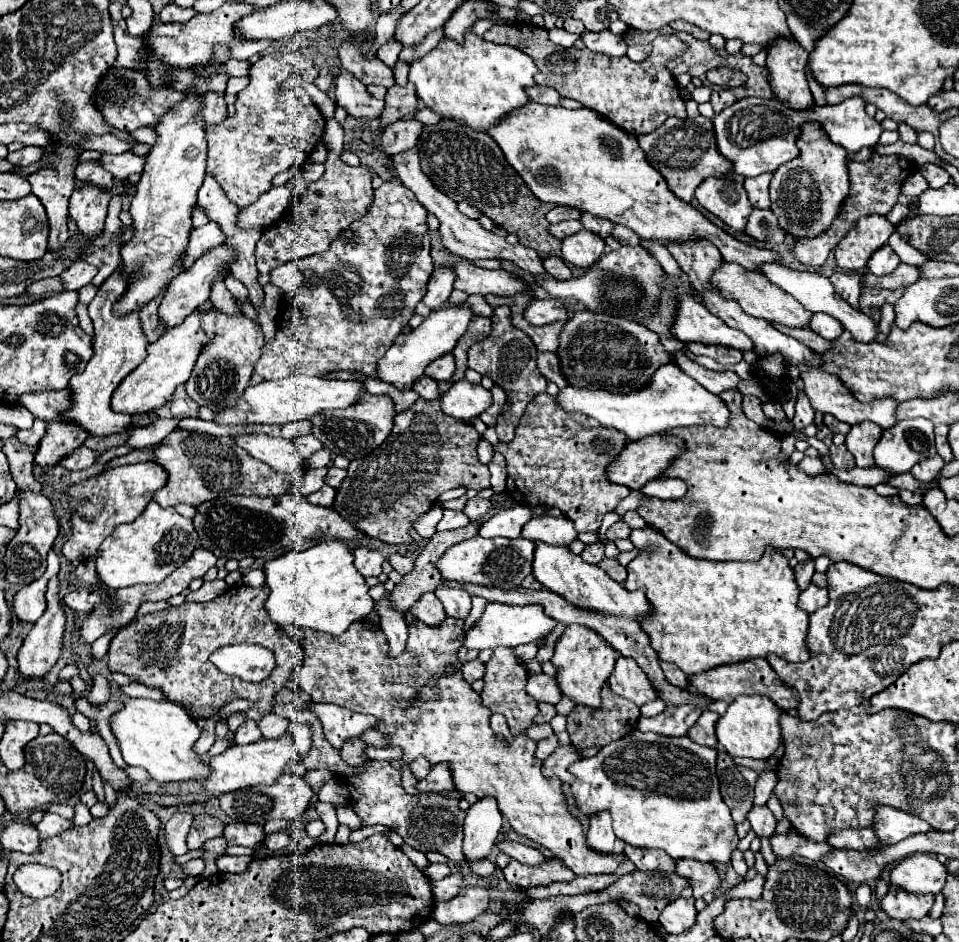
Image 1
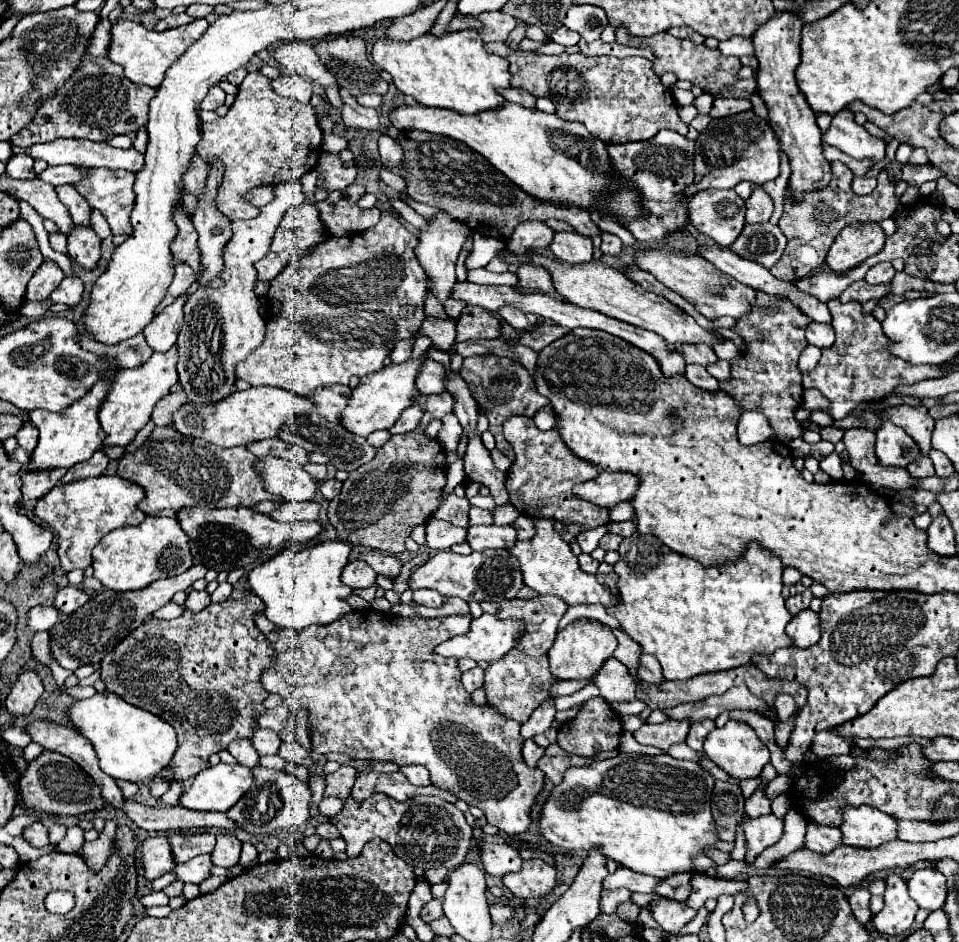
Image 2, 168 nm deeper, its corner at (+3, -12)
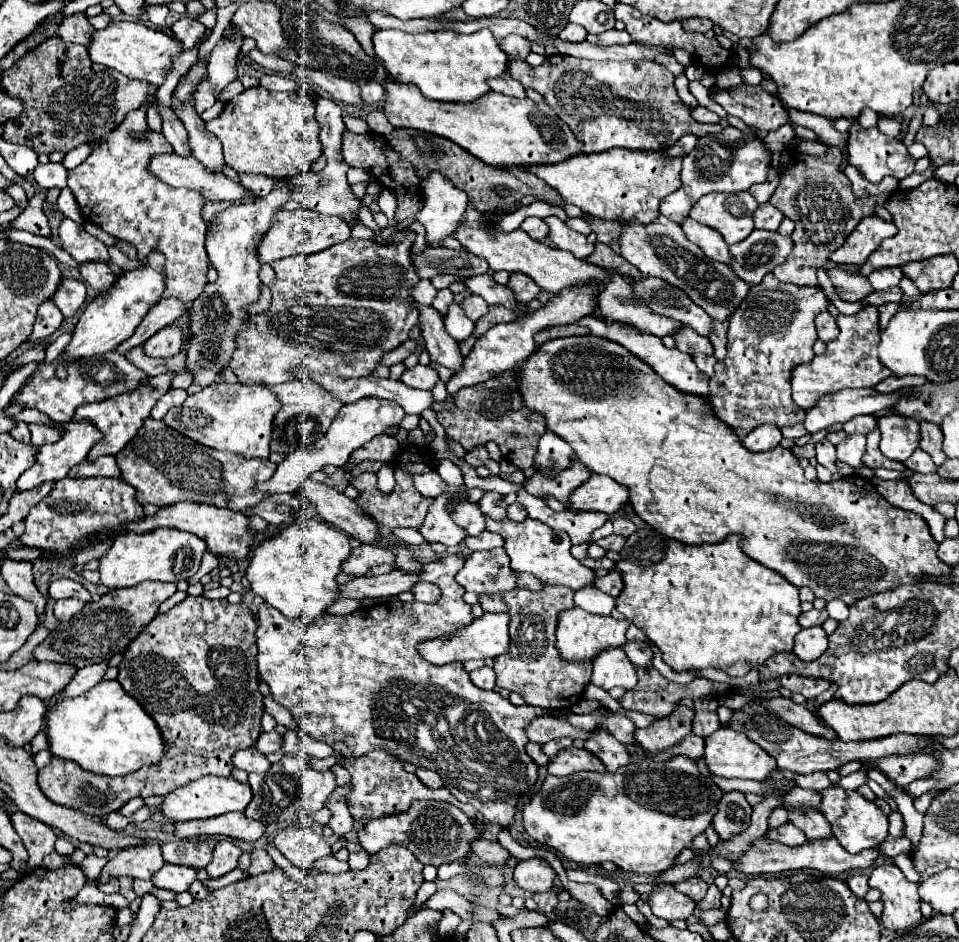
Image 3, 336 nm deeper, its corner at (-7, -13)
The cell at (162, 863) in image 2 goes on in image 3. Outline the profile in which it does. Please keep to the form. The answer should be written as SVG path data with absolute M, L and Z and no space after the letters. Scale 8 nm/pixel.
M141 843L135 847L127 847L117 853L115 859L111 859L101 873L101 879L107 881L109 877L123 877L131 875L137 879L151 881L153 873L157 873L163 867L165 859L161 853L161 843Z

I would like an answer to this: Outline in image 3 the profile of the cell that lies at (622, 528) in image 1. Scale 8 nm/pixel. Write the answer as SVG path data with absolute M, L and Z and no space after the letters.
M609 535L609 537L603 537L597 541L597 545L601 545L603 549L609 549L609 551L621 551L623 545L625 545L625 537L621 535Z

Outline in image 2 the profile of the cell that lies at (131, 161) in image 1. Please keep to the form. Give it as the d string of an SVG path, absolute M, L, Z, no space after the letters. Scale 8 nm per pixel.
M47 166L39 178L43 182L49 182L51 186L61 186L61 184L71 184L71 182L79 182L85 178L85 170L77 168L77 166Z

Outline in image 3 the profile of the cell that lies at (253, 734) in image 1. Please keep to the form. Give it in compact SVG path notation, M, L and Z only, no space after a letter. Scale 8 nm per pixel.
M249 747L249 749L241 749L233 755L233 765L247 773L251 773L251 771L265 773L271 767L271 761L263 753L259 753L255 747Z

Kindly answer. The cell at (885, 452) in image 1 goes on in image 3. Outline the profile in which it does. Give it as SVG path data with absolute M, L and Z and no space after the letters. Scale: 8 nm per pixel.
M887 415L879 419L881 453L895 461L905 461L919 445L919 423L903 415Z

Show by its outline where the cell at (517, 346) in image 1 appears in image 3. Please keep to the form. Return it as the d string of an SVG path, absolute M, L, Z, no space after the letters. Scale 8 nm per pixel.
M505 371L503 375L489 379L481 385L463 387L457 395L457 411L455 413L437 413L439 423L445 427L445 433L459 441L465 451L475 449L481 443L495 441L507 461L511 461L517 469L531 469L535 467L535 453L537 443L547 431L545 417L541 413L529 411L523 395L519 391L519 375L517 371Z

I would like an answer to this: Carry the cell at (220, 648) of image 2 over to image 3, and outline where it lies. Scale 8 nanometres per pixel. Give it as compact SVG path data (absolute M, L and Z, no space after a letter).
M187 597L167 613L157 615L125 649L123 661L119 663L117 681L159 723L169 747L167 759L163 759L163 763L143 767L143 771L135 771L135 775L105 777L81 769L75 761L53 757L37 775L43 795L57 805L79 809L85 815L107 817L109 813L119 811L133 797L167 795L211 773L229 777L233 769L231 755L239 749L255 745L255 739L261 733L261 715L265 711L263 695L259 693L255 631L257 621L253 611L243 603L233 605L227 599Z

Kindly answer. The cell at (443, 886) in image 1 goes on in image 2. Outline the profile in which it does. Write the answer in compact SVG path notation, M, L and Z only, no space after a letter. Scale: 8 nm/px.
M433 898L431 902L427 902L423 908L421 908L421 918L425 920L425 922L433 922L433 920L437 920L437 918L441 918L441 914L443 914L443 910L441 910L441 898L437 900L437 898Z

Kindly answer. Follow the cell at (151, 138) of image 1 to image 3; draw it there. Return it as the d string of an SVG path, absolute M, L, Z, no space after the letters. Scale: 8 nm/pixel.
M89 143L79 145L79 147L75 147L73 151L69 151L69 153L65 155L63 165L65 165L67 169L73 169L73 167L77 167L85 157L89 157L89 153L91 153L91 145L89 145Z

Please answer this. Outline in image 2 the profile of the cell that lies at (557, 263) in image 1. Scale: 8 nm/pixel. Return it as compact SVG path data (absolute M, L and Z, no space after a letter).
M519 266L517 268L517 286L523 288L523 290L533 290L533 292L543 292L543 294L551 294L553 292L553 282L551 282L551 276L549 272L543 268L537 268L537 266Z

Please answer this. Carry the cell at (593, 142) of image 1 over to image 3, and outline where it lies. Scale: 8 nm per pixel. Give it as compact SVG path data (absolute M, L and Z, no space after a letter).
M387 83L385 115L393 127L411 127L427 133L435 133L455 141L459 147L471 151L483 163L511 169L525 169L529 165L561 163L583 153L583 143L567 127L565 121L547 103L533 103L531 99L513 99L501 93L485 95L475 103L455 107L453 103L431 103L423 99L415 87L403 87L403 83Z

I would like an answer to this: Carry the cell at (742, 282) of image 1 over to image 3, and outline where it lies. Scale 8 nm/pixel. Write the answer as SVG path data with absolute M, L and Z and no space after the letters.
M663 215L655 223L649 223L649 227L643 227L639 223L623 225L619 243L621 255L643 275L659 277L665 283L679 287L695 305L703 307L711 319L725 321L729 315L733 315L733 311L751 289L751 285L745 283L729 265L707 259L703 251L699 251L699 247L695 247L695 243L685 237L681 225Z

